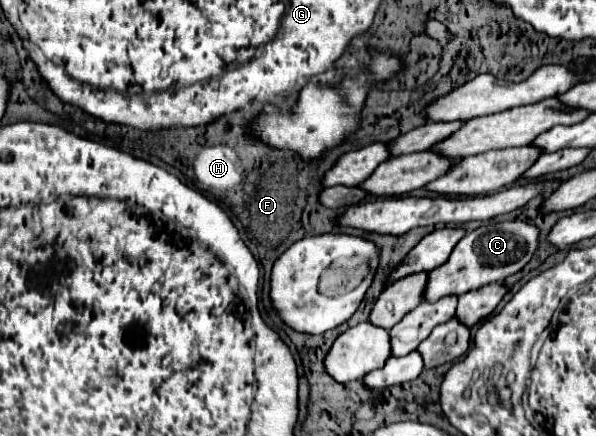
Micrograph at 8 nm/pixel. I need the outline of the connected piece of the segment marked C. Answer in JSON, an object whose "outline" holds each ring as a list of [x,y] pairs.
{"outline":[[[503,221],[489,223],[471,233],[467,233],[453,249],[445,265],[433,269],[427,277],[423,291],[423,301],[435,303],[447,295],[463,295],[467,291],[479,289],[489,283],[503,283],[509,275],[523,269],[523,265],[533,257],[537,249],[537,227],[525,221]]]}

